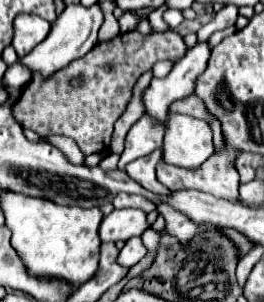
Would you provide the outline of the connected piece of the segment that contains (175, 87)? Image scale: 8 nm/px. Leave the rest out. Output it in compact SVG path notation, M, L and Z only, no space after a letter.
M199 42L193 48L189 48L179 62L175 62L173 70L165 78L153 78L151 86L143 94L147 112L157 120L165 120L167 106L191 94L197 76L207 68L209 54L209 42Z

